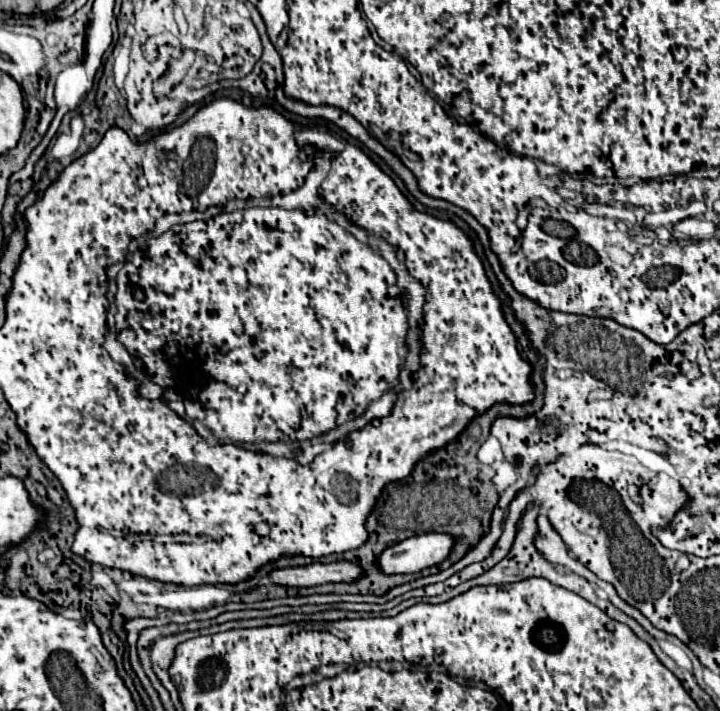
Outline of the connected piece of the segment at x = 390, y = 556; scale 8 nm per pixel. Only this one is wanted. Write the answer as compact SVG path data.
M430 532L422 536L412 536L400 544L394 544L392 548L386 548L378 564L380 570L386 574L420 572L444 562L450 556L454 544L456 538L452 534Z

